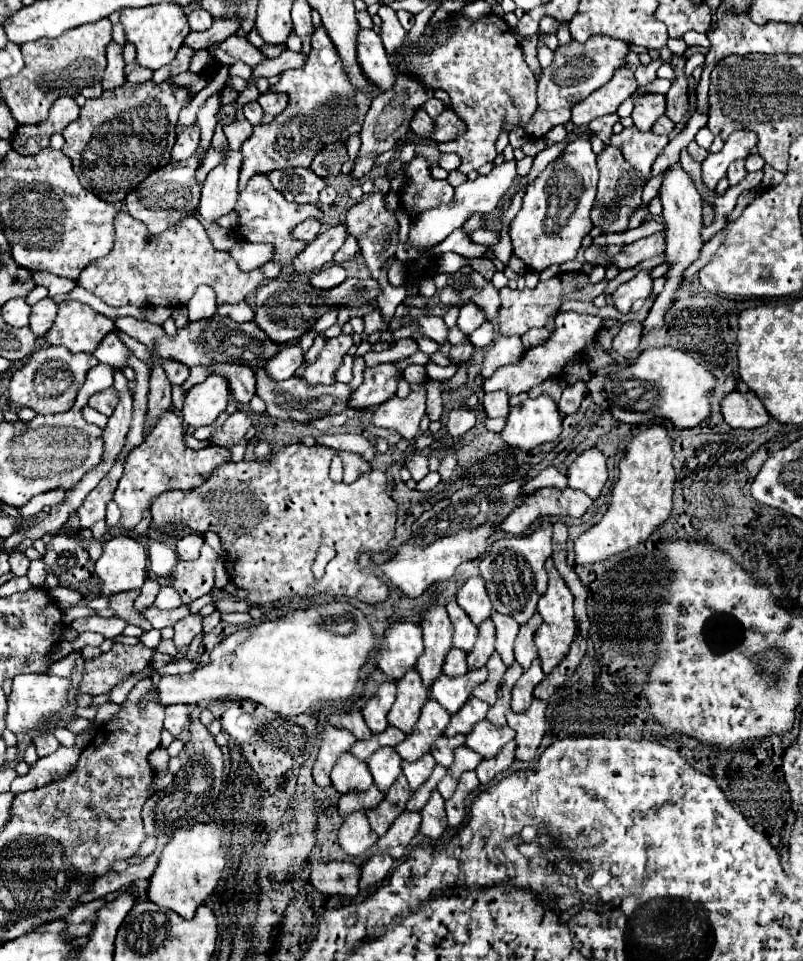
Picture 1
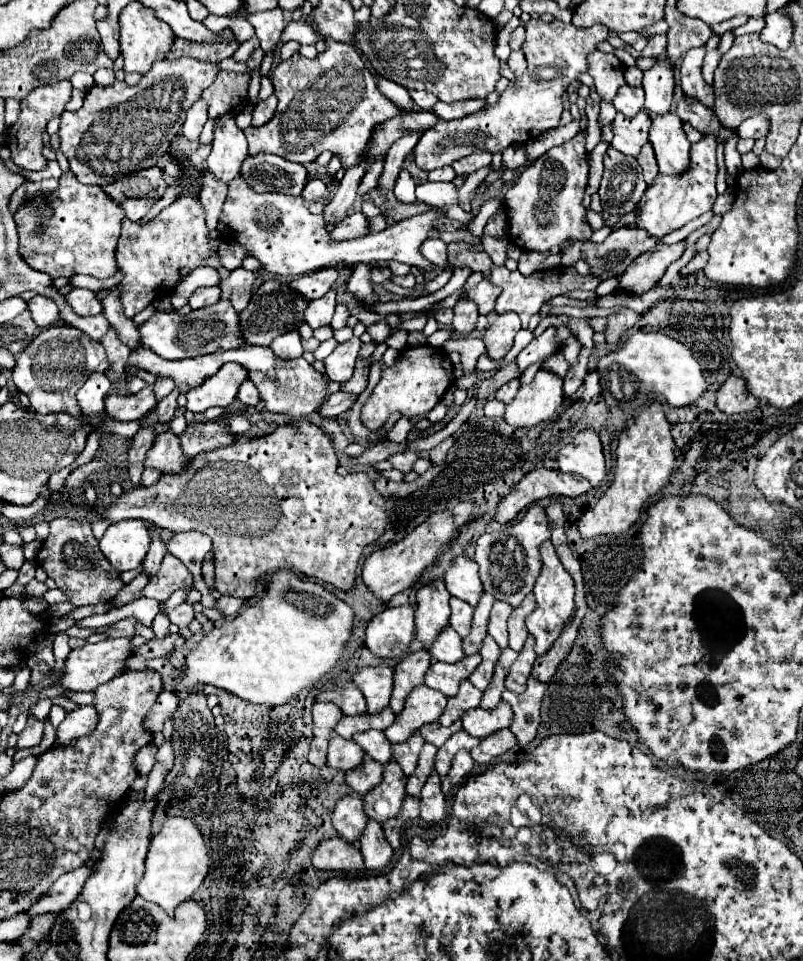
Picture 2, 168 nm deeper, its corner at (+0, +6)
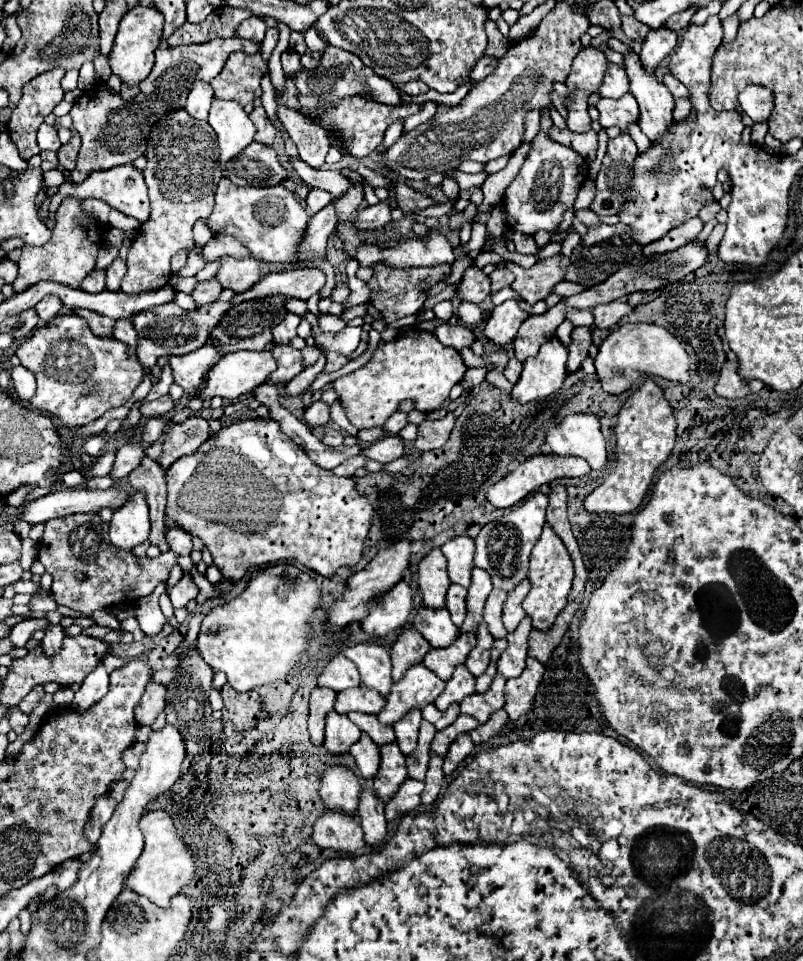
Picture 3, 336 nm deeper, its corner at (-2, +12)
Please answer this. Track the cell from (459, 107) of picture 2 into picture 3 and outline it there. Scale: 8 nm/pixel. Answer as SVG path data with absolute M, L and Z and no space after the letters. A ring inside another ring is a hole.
M328 46L322 58L322 66L316 70L302 70L298 58L300 54L288 48L282 54L282 66L284 66L284 72L296 80L296 86L300 90L300 102L304 104L304 108L316 108L316 104L336 104L336 100L342 100L344 96L360 94L360 92L368 92L372 100L380 100L382 104L394 104L394 106L402 104L398 88L390 80L380 80L380 76L376 76L372 68L364 66L364 62L358 56L352 56L350 52L344 52L336 46Z

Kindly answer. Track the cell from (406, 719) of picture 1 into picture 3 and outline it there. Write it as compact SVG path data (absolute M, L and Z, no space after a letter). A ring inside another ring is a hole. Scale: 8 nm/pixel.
M404 628L398 634L398 640L390 648L390 658L392 658L392 678L400 680L404 672L416 664L422 662L424 654L430 650L428 640L414 628Z

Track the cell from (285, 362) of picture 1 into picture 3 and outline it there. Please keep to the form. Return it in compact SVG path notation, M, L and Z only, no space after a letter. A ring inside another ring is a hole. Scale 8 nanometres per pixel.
M288 314L276 328L272 328L272 334L274 334L274 342L276 344L288 344L294 336L296 336L296 328L300 324L300 316L296 314Z

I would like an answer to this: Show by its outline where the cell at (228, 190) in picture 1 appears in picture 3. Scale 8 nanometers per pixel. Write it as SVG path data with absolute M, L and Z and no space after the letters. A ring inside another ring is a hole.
M214 100L208 124L218 136L222 164L240 154L240 150L244 150L256 134L256 126L236 100Z

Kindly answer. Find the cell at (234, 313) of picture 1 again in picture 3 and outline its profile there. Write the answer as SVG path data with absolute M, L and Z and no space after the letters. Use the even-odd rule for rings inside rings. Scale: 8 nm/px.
M222 256L215 278L222 282L222 288L230 288L232 292L240 294L256 284L256 280L260 280L260 262L252 256L238 259Z

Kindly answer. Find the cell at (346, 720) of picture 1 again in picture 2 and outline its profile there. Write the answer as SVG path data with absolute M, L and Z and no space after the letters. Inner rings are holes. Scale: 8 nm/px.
M348 684L340 690L322 690L316 696L316 702L332 702L346 716L364 716L366 714L366 700L354 684Z

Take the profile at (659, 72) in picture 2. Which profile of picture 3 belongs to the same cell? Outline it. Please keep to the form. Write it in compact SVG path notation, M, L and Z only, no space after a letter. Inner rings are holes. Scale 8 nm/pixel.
M664 26L650 30L644 38L640 60L642 60L644 68L648 68L648 72L654 72L658 62L664 60L674 48L676 48L676 32L664 28Z

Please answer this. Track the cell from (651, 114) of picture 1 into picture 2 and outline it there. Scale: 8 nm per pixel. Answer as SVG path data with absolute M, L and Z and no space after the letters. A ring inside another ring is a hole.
M624 84L616 98L614 98L614 108L622 112L624 116L636 116L644 106L644 90L642 88L632 88Z

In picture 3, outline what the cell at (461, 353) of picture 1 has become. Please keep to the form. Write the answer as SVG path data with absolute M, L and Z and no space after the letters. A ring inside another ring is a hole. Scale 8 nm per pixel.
M470 266L464 272L464 278L458 288L458 298L466 302L482 302L486 296L490 296L490 278L482 272L482 268Z

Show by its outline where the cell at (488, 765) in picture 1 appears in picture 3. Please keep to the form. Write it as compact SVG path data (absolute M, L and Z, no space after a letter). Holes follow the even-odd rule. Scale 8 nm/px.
M502 708L502 710L496 710L484 724L480 724L476 730L470 732L472 742L474 742L474 744L486 742L488 738L496 736L496 734L502 730L502 726L504 726L506 722L508 722L508 714L504 712L504 708Z

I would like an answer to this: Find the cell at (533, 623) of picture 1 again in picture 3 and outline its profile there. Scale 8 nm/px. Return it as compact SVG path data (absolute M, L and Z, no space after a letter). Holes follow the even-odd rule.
M522 580L512 592L508 592L508 598L506 598L504 610L502 610L502 622L504 622L504 628L506 628L508 632L512 632L512 630L518 626L518 622L526 616L526 614L522 612L522 600L524 600L524 596L526 596L528 592L530 592L528 580Z

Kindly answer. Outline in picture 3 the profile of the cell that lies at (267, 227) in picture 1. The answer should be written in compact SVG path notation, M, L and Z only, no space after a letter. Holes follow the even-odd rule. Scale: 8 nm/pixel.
M228 178L220 180L216 190L216 204L206 224L214 234L230 234L240 244L244 244L254 258L270 264L292 264L298 262L296 246L302 240L308 218L312 214L302 206L296 196L284 186L270 188L252 188L252 186L234 186Z

